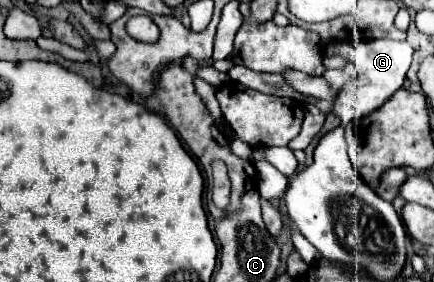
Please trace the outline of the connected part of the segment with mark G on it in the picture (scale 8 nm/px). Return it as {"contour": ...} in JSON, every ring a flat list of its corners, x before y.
{"contour":[[351,39,349,41,337,41,325,47,323,57,342,56,351,61,357,69,357,75,349,81,349,85,339,93,339,97,333,101,331,113,341,117,343,125,349,125,349,121,369,115,371,111,379,109,387,97,391,97,397,89,401,89,405,81,405,71,411,65,413,49,407,41,389,41,389,39]]}

